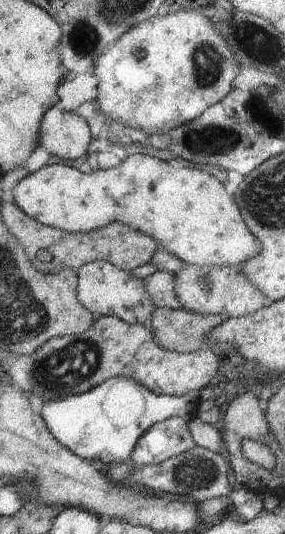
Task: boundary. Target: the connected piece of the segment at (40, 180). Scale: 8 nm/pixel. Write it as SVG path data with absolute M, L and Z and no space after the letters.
M143 154L129 155L129 157L125 157L125 159L121 160L119 165L111 169L105 168L93 171L89 170L85 173L82 169L72 167L68 163L56 161L42 167L41 171L38 171L37 173L30 173L16 185L16 203L19 204L19 207L22 207L25 211L27 211L31 217L38 219L43 224L59 228L60 230L69 233L87 233L88 231L95 231L95 229L103 229L103 227L107 227L107 225L111 225L111 223L119 221L119 223L128 225L131 229L135 229L135 231L139 231L139 233L143 233L143 235L147 233L149 237L153 236L153 239L157 241L158 248L167 251L167 253L171 253L171 255L181 259L183 263L189 265L199 265L199 267L230 266L239 268L243 263L245 263L245 261L249 261L249 259L257 257L257 253L261 253L261 243L259 243L259 239L257 239L257 237L255 237L255 235L247 229L247 225L245 225L245 221L243 221L243 217L241 217L241 211L239 211L237 203L233 201L233 197L229 197L229 193L225 191L225 187L223 187L223 185L221 185L221 183L219 183L213 175L209 175L209 173L205 173L205 171L193 169L191 167L183 167L183 165L181 165L181 169L177 169L177 167L179 167L177 162L170 164L166 161L161 161L160 159L155 159L155 157Z

